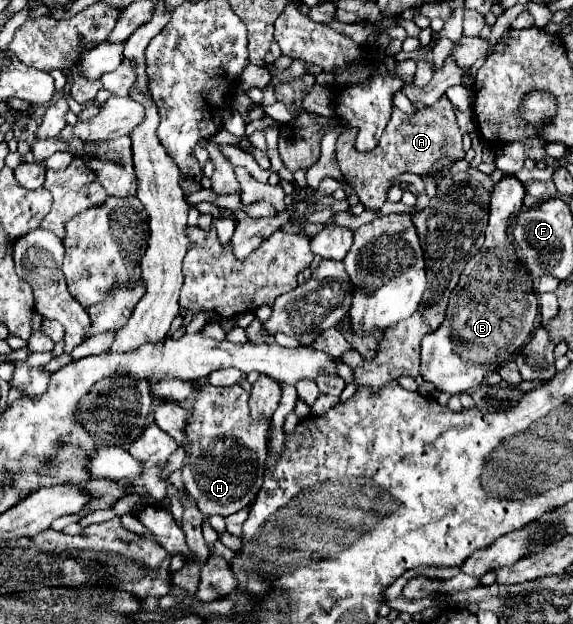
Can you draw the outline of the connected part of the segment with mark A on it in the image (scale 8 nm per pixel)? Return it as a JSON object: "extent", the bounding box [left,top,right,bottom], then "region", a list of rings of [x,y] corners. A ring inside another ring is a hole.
{"extent":[336,96,466,210],"region":[[[442,96],[434,106],[424,108],[416,112],[414,116],[408,116],[400,110],[392,110],[392,118],[388,126],[384,128],[378,146],[370,152],[358,152],[354,144],[348,138],[348,132],[344,130],[338,136],[336,142],[336,156],[340,162],[340,170],[346,178],[348,184],[354,186],[360,202],[368,210],[380,210],[382,204],[386,202],[386,192],[390,188],[390,178],[402,172],[412,172],[412,174],[428,174],[434,170],[434,166],[442,158],[450,160],[462,160],[466,156],[464,146],[462,146],[462,132],[456,122],[454,108],[448,100],[448,96]],[[348,152],[348,154],[344,154]]]}

